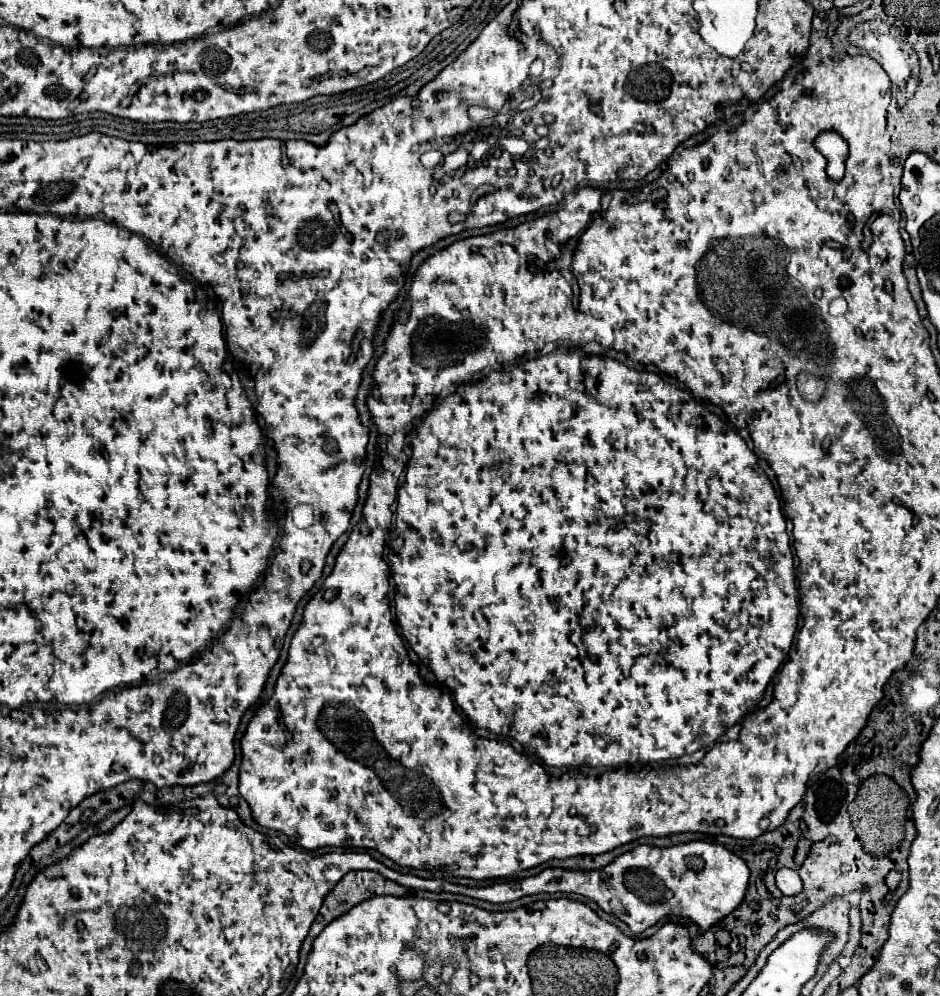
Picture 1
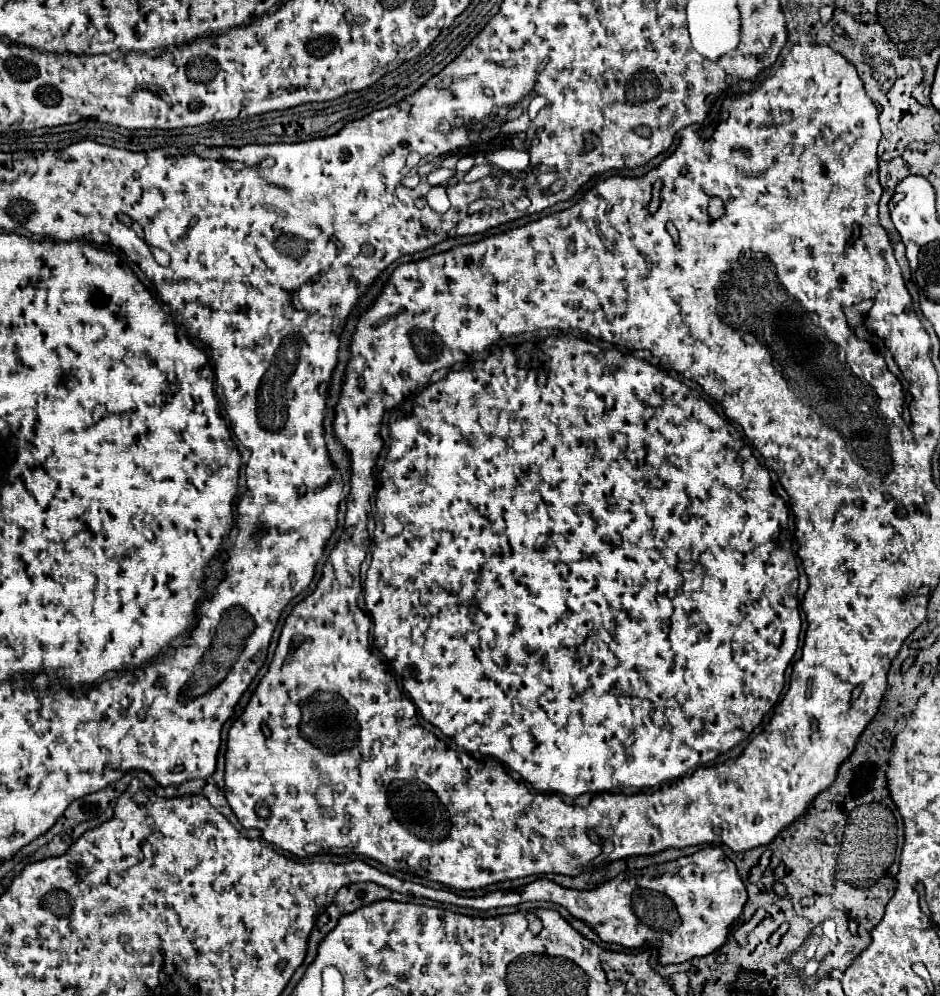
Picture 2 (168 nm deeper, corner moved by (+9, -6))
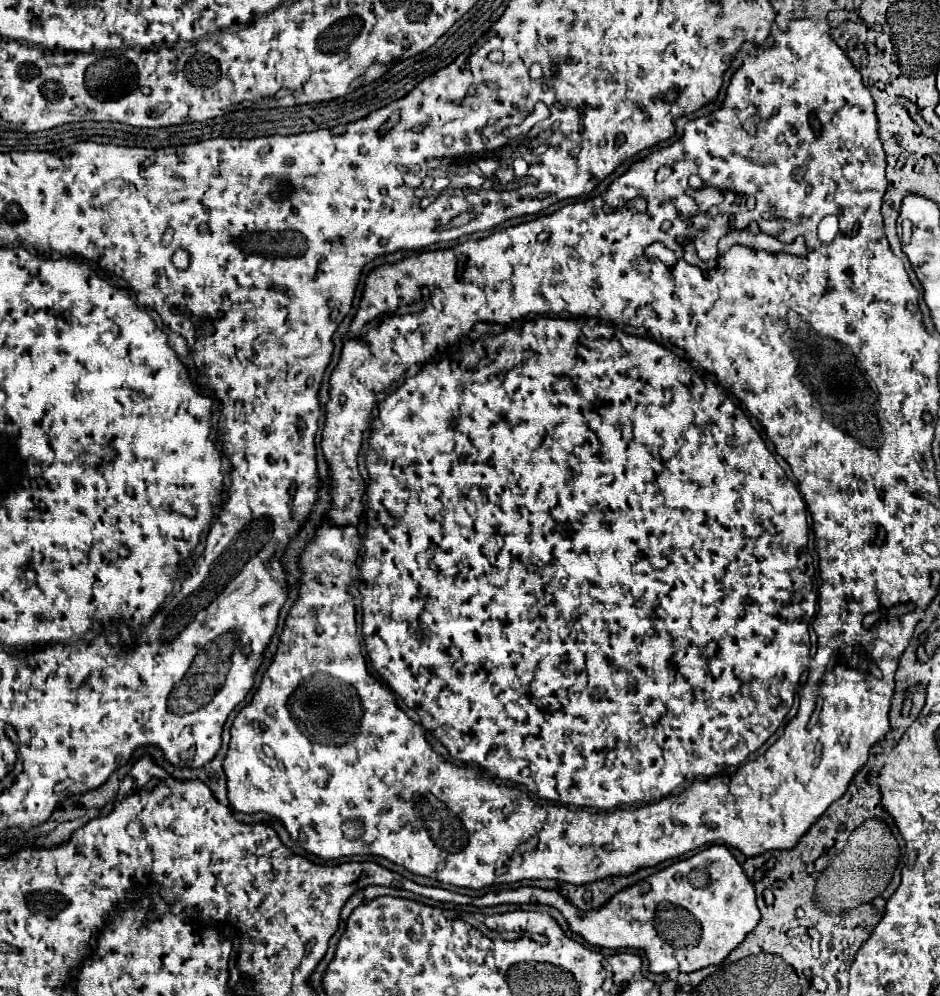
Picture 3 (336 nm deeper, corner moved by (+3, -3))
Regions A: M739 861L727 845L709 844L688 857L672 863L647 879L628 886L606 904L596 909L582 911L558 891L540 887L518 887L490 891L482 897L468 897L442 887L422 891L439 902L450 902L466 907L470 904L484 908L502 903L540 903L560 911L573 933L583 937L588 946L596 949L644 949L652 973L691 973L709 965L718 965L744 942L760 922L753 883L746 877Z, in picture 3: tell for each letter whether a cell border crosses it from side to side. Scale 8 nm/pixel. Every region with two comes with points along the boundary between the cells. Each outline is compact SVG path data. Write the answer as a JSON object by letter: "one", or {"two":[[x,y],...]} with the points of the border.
{"A":"one"}

